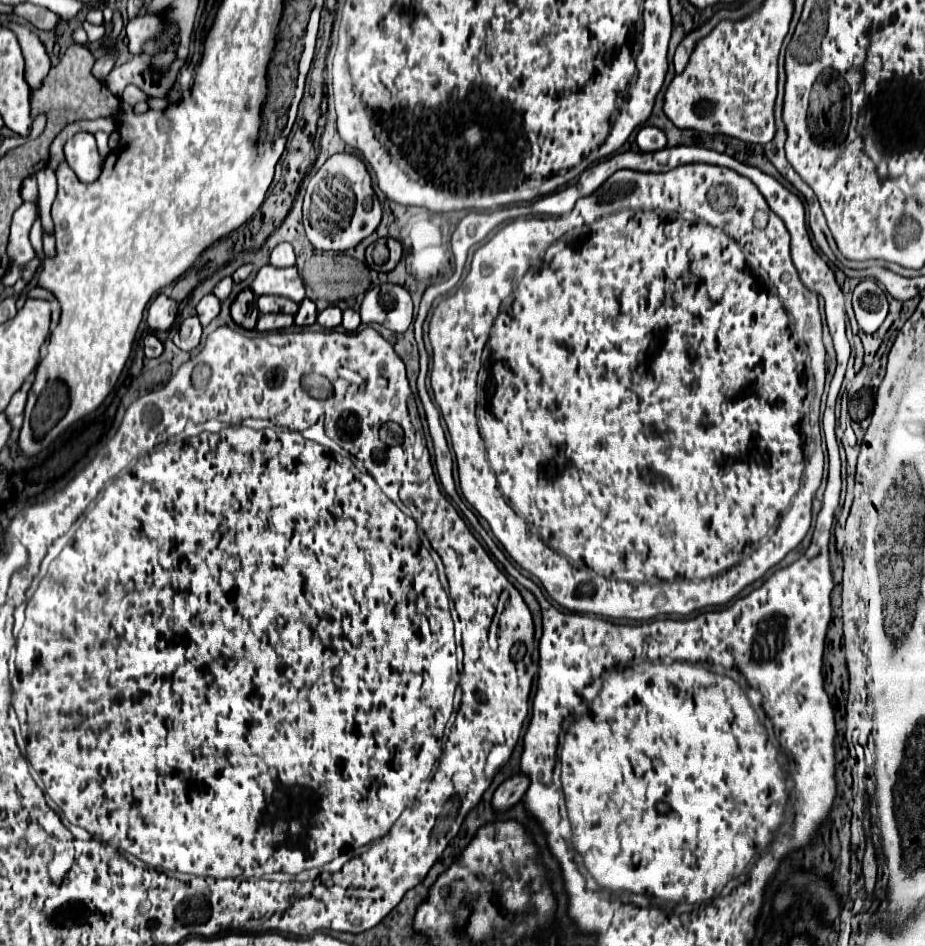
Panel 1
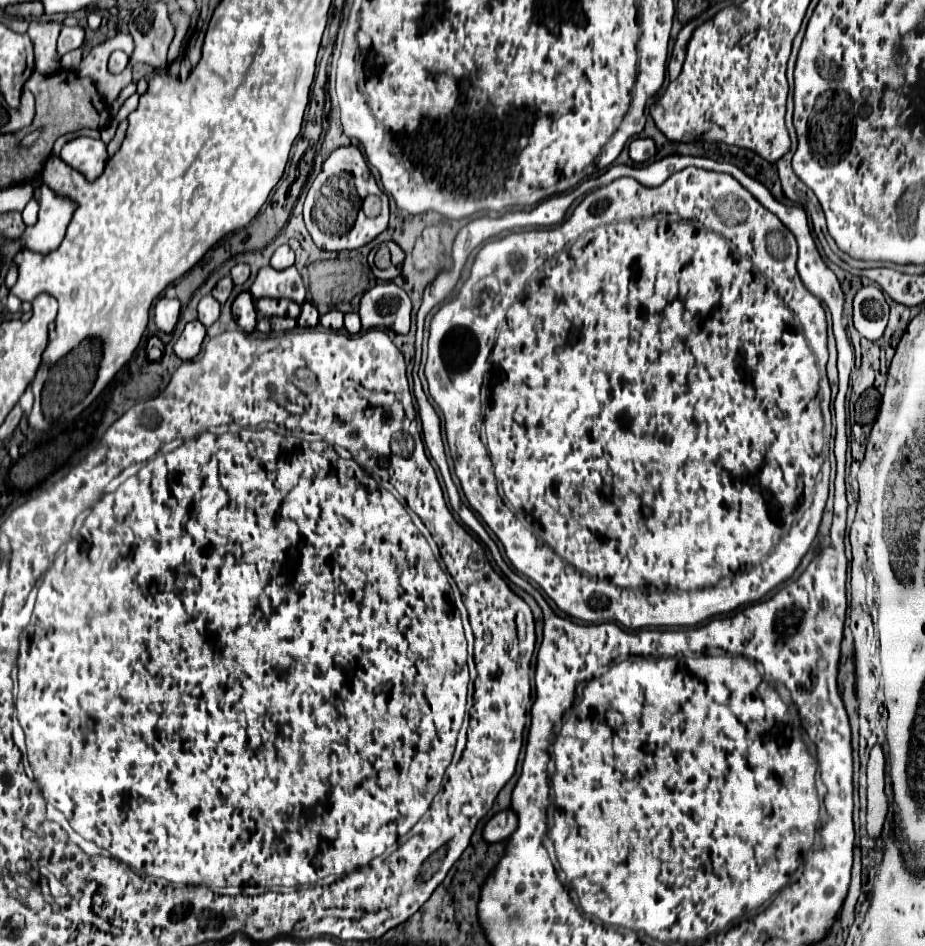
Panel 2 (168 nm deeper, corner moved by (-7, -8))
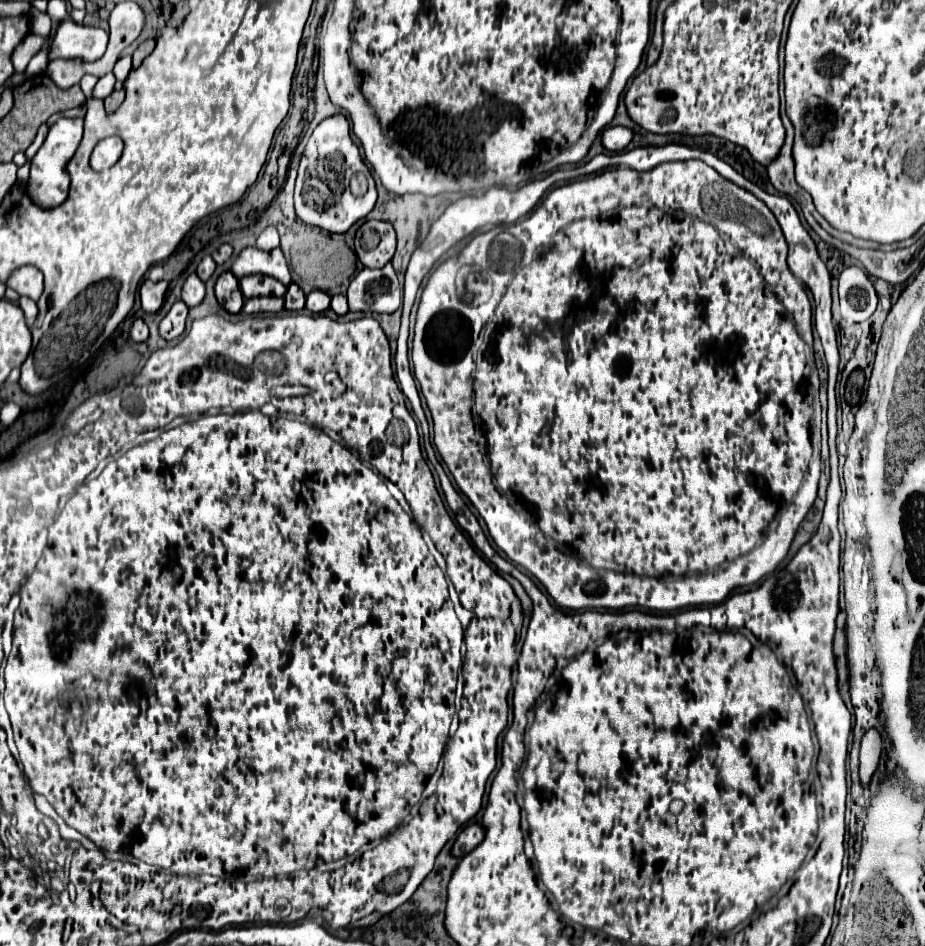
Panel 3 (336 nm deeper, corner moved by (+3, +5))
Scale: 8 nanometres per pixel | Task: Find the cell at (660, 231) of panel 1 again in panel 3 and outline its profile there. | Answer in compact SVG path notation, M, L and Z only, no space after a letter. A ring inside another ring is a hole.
M686 160L686 162L666 162L658 168L652 168L648 172L636 172L630 168L616 168L616 170L604 170L600 174L568 182L564 186L558 186L550 192L550 196L528 216L513 224L496 225L488 229L478 228L474 230L474 238L462 248L458 256L448 258L442 262L436 272L430 276L416 314L416 328L414 328L414 342L412 342L412 362L414 362L414 374L420 382L422 394L428 402L432 422L434 422L434 444L446 462L452 478L456 480L458 488L466 494L466 498L472 502L472 506L478 510L482 520L488 526L488 532L496 546L518 566L526 568L530 574L538 578L538 582L548 590L548 594L554 598L554 602L568 610L624 610L624 608L646 608L646 610L658 610L658 612L674 612L688 606L702 606L702 604L718 604L722 602L734 588L756 584L766 574L774 572L776 566L786 558L788 548L792 544L792 538L812 508L816 500L816 488L820 478L820 465L810 466L810 458L814 456L812 438L821 438L821 404L819 399L820 379L815 363L813 350L813 308L808 298L804 284L794 278L786 264L786 252L788 244L782 236L780 224L772 216L770 208L766 208L754 194L746 192L744 188L738 188L736 184L730 184L726 178L718 176L714 168L710 168L706 162L700 160ZM744 220L744 222L742 222ZM746 224L754 224L754 230L750 230ZM492 229L492 230L490 230ZM479 230L486 230L482 234L476 234ZM476 296L490 296L488 302L476 306ZM496 296L498 302L496 302ZM492 316L492 318L490 318ZM488 320L488 322L486 322ZM486 326L486 328L484 328ZM482 332L482 338L480 338ZM482 344L482 348L480 348ZM480 348L480 350L478 350ZM478 356L478 364L476 364ZM476 364L476 370L474 370ZM474 381L474 382L473 382ZM473 393L476 398L476 414L480 430L476 430L472 420ZM784 506L784 510L778 516L778 526L772 532L768 530L768 524L774 520L776 512Z

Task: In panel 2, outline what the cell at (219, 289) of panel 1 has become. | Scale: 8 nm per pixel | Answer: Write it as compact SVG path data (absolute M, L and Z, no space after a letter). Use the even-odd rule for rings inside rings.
M222 277L222 279L216 283L216 287L212 289L212 295L214 295L214 299L216 299L218 303L224 303L224 301L230 297L230 293L232 293L232 287L234 287L232 279L230 279L230 277Z

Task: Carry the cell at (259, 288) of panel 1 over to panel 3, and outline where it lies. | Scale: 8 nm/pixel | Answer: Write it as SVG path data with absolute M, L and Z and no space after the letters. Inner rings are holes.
M244 248L232 266L232 274L236 278L252 274L274 276L284 286L290 284L290 270L280 248L274 248L272 252L264 252L258 248Z

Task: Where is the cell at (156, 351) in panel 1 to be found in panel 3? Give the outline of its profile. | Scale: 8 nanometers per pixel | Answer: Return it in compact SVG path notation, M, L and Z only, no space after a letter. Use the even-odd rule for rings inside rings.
M136 320L132 324L132 330L130 330L130 336L134 342L146 342L148 340L148 326L144 324L144 320Z

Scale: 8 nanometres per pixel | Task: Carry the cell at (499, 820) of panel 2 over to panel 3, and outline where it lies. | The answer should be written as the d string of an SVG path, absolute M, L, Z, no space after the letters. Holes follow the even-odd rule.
M480 822L468 824L468 826L458 834L458 838L456 838L456 842L454 842L454 848L452 848L452 854L454 854L454 856L464 856L464 854L472 852L472 850L480 844L482 838L484 838L484 826L482 826Z

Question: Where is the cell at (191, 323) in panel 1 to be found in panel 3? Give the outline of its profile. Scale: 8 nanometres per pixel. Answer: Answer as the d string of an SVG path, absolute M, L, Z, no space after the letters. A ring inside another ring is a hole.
M176 302L170 312L164 316L164 320L160 322L160 336L164 340L176 340L182 336L184 332L184 324L186 324L186 316L188 316L188 308L182 302Z

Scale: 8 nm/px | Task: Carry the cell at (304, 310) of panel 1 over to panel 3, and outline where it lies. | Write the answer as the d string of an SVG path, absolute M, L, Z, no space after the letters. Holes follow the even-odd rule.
M292 282L292 284L288 286L288 292L286 292L284 300L286 300L286 310L296 312L296 310L302 310L302 308L304 308L306 294L302 292L302 288L300 288L298 284L294 284L294 282Z

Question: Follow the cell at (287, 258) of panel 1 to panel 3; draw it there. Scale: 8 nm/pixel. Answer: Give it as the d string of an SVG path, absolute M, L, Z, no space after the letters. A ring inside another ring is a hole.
M268 226L260 236L258 236L258 248L262 248L264 252L268 250L274 250L280 246L280 236L278 236L278 230L274 226Z

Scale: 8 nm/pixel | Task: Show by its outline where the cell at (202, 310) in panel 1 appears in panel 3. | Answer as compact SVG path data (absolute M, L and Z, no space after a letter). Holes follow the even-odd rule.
M190 274L186 284L184 284L184 288L182 288L182 300L184 300L184 304L190 306L190 308L198 306L204 300L204 294L206 294L204 282L198 280L196 274Z

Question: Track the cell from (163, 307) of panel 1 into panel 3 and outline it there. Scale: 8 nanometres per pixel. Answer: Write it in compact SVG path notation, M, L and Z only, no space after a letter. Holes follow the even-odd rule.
M144 280L140 286L140 302L142 302L142 310L148 314L154 314L162 308L164 304L164 296L168 290L168 282L152 282L152 280Z

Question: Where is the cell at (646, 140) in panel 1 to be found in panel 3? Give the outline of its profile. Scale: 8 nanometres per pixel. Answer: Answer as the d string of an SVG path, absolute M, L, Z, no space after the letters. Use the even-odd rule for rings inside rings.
M610 126L602 132L602 144L606 150L612 152L622 152L632 142L632 138L634 138L632 130L624 126Z

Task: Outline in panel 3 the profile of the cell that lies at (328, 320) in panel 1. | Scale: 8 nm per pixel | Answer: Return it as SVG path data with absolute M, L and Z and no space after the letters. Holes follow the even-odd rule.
M318 290L310 292L306 296L306 308L310 312L314 312L314 314L322 314L322 312L326 312L330 308L330 296L326 292L318 292Z

